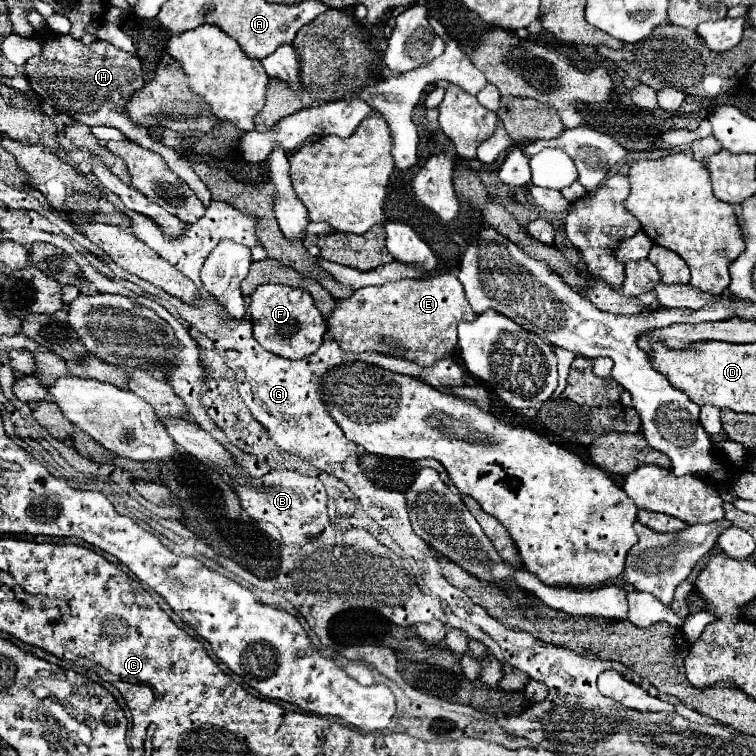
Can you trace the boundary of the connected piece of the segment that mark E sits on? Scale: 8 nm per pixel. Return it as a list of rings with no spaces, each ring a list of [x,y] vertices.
[[[454,273],[432,275],[424,279],[402,279],[390,281],[384,285],[362,287],[354,291],[346,299],[336,299],[336,307],[330,317],[326,317],[328,331],[334,335],[334,341],[348,353],[364,353],[364,351],[378,351],[384,355],[402,357],[408,361],[418,363],[420,367],[432,367],[440,359],[448,359],[456,351],[456,325],[460,321],[474,321],[476,313],[468,307],[464,299],[464,289]]]

